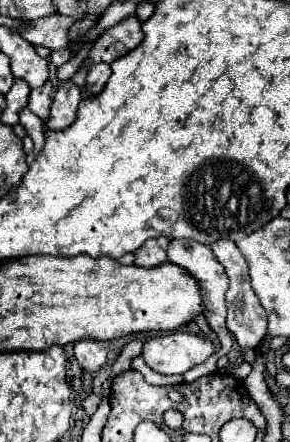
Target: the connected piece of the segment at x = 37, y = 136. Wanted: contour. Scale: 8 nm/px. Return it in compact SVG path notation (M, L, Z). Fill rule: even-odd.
M24 109L22 111L22 115L20 115L20 123L26 127L26 131L28 131L28 135L32 137L32 141L34 141L34 151L32 151L32 155L36 157L36 153L38 153L38 149L42 149L44 147L44 133L42 133L42 129L44 129L44 125L42 125L42 119L40 117L36 117L30 109Z

